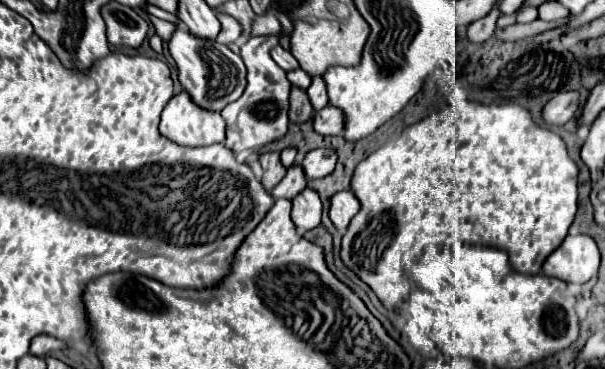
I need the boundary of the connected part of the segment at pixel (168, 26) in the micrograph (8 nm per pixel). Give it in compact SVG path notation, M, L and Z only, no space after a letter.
M150 16L150 22L154 24L156 34L158 34L164 42L168 42L168 40L170 40L170 36L172 36L172 32L176 30L176 24L166 22L166 20L160 20L160 18L156 18L156 16Z

